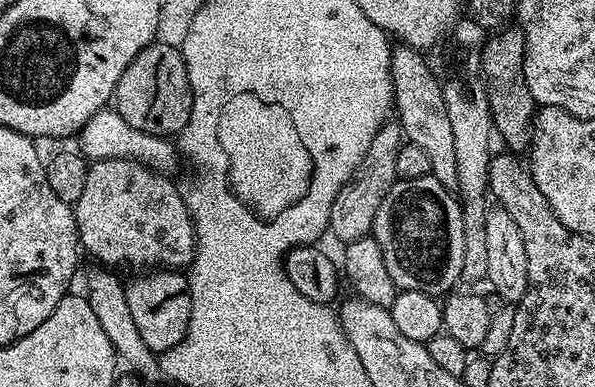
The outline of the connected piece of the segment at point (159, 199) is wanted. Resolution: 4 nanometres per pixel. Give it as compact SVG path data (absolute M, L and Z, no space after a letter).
M100 158L87 167L81 200L73 203L79 244L103 268L128 266L131 272L151 272L156 268L183 268L195 254L195 223L183 203L180 187L158 170L150 170L132 158Z

